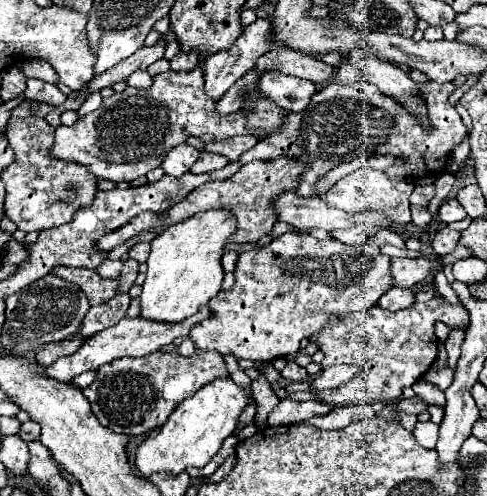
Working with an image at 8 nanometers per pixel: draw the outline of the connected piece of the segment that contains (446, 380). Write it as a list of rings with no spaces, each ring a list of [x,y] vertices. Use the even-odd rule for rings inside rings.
[[[431,368],[428,371],[424,375],[423,379],[427,380],[427,382],[435,384],[436,386],[439,386],[442,391],[451,385],[455,375],[455,368],[446,368],[439,371]]]

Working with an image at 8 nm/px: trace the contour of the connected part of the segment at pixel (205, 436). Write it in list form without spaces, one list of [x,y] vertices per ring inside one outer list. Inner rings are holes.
[[[217,378],[197,390],[195,396],[185,398],[169,420],[159,428],[157,436],[147,438],[135,450],[135,470],[139,478],[149,480],[153,474],[181,474],[189,466],[205,466],[221,448],[223,440],[231,436],[237,426],[241,410],[251,398],[251,388],[239,388],[231,378]]]

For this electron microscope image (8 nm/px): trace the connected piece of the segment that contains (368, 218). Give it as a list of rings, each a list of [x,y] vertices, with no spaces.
[[[283,192],[273,200],[273,208],[277,210],[277,220],[289,222],[299,230],[323,228],[331,232],[335,228],[351,228],[355,224],[377,224],[381,228],[389,228],[389,222],[381,212],[351,216],[343,210],[327,206],[327,202],[319,196],[299,198],[295,192]]]

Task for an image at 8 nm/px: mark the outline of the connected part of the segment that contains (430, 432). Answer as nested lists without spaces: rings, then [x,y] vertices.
[[[417,422],[413,436],[423,448],[433,448],[437,442],[437,436],[439,436],[439,426],[433,422]]]

